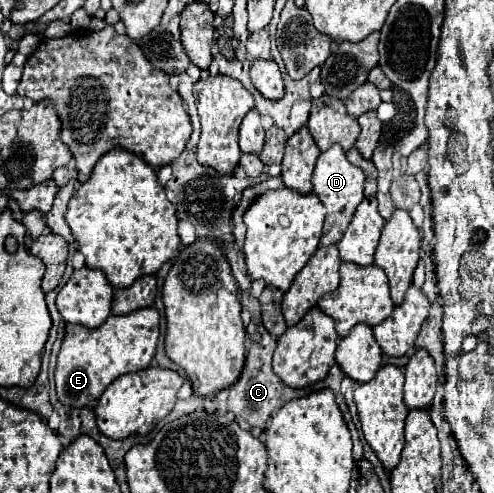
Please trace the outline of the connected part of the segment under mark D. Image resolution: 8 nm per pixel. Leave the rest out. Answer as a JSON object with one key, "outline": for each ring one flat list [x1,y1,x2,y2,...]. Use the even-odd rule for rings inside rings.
{"outline":[[337,144,319,156,319,160,315,164,315,172,313,172,313,192,317,194,317,198,321,198,321,204,327,210,325,224,323,224,323,236,321,236,319,246,329,246,329,244,335,244,343,238,343,234,355,214,355,208,365,198,363,184,365,184,363,170,349,164,345,158,345,152]]}

